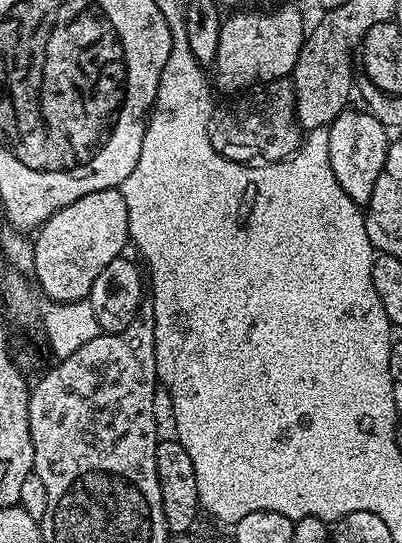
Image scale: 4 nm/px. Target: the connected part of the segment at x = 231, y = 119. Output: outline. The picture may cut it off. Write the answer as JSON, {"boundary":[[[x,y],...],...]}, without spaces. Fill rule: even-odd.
{"boundary":[[[291,80],[267,81],[265,85],[253,85],[251,89],[233,96],[225,105],[217,104],[208,114],[210,143],[218,155],[231,161],[245,163],[267,163],[284,161],[292,156],[302,144],[302,130],[296,121],[296,96]]]}

